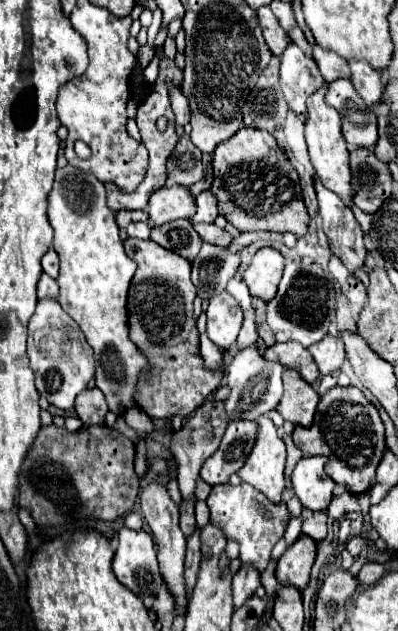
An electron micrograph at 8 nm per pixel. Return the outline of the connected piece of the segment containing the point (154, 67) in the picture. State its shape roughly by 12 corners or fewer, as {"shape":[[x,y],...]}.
{"shape":[[163,46],[155,48],[155,56],[144,70],[144,80],[154,84],[163,54]]}

